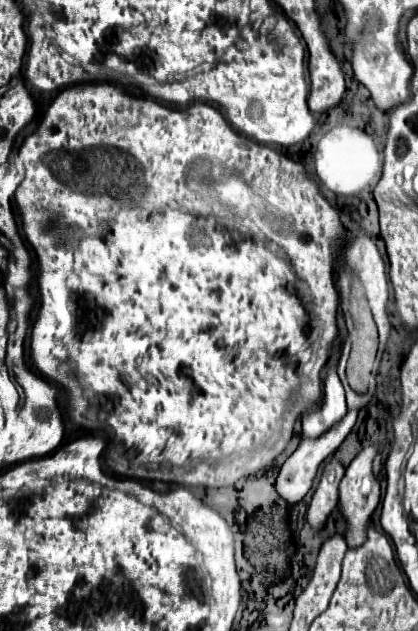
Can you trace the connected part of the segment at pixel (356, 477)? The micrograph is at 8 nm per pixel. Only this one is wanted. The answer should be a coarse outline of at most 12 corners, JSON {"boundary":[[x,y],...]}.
{"boundary":[[366,447],[340,483],[348,547],[366,541],[380,501],[372,473],[376,447]]}

